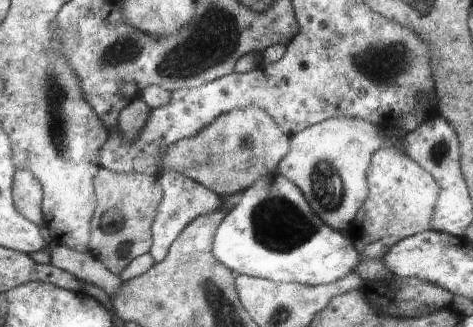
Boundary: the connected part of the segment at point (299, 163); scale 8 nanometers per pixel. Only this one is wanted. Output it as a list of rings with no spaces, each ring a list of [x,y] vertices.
[[[336,117],[312,125],[301,133],[290,137],[288,154],[279,164],[279,171],[295,186],[298,187],[304,200],[308,203],[312,214],[324,225],[333,231],[348,231],[348,225],[353,223],[356,211],[362,207],[368,189],[366,189],[366,167],[370,163],[370,155],[374,149],[391,147],[389,139],[392,136],[405,136],[410,129],[408,125],[398,126],[392,131],[378,131],[378,127],[361,118],[346,119]]]

